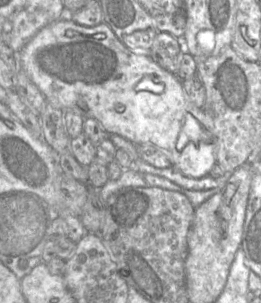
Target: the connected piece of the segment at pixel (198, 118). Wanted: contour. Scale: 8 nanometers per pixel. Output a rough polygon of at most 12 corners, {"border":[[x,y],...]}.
{"border":[[62,16],[18,54],[54,107],[165,150],[217,162],[182,81],[105,23]]}

